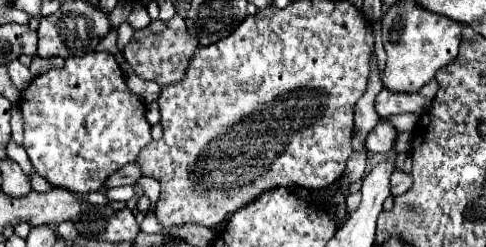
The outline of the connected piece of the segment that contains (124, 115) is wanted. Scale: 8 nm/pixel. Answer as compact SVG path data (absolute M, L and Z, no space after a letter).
M92 51L84 57L70 57L62 69L50 69L32 79L22 93L24 143L36 173L54 185L78 193L98 191L104 181L120 167L136 161L138 153L152 141L150 123L146 121L146 105L128 89L124 73L114 55Z

